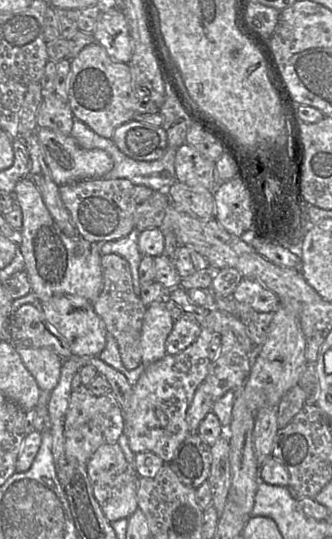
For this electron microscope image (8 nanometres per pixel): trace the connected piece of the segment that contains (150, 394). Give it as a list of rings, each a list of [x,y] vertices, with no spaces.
[[[202,327],[198,338],[187,348],[177,354],[165,354],[160,360],[146,365],[137,383],[132,386],[130,405],[125,412],[125,429],[132,451],[136,453],[152,452],[164,462],[168,462],[174,455],[179,445],[190,434],[186,421],[186,413],[193,399],[196,389],[203,383],[208,374],[211,360],[208,348],[215,332]]]

